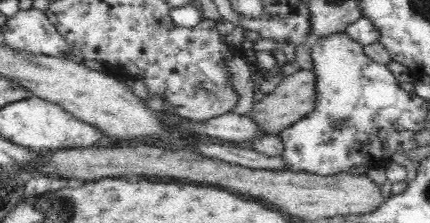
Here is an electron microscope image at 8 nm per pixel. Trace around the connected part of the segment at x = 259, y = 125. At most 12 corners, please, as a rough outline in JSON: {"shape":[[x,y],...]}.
{"shape":[[300,70],[254,101],[256,137],[279,134],[314,106],[315,76]]}

